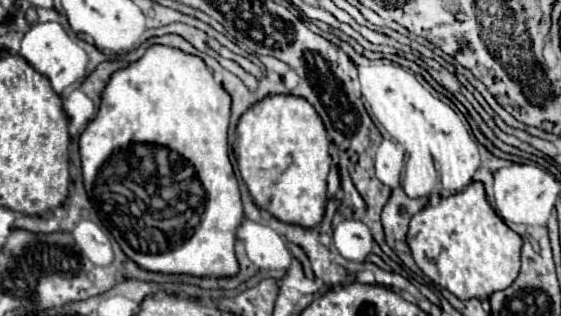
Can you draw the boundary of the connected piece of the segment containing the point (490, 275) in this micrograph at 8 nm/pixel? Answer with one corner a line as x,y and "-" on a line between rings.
472,182
466,190
442,198
436,208
420,210
410,220
408,246
418,268
460,300
482,300
498,290
506,290
520,272
522,238
490,208
480,182

